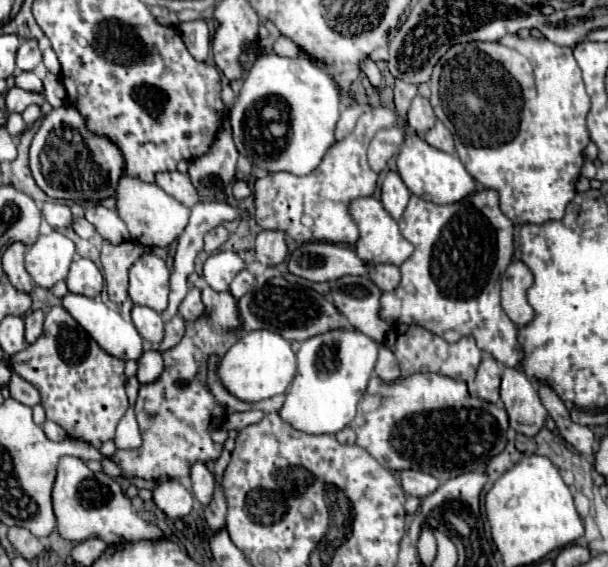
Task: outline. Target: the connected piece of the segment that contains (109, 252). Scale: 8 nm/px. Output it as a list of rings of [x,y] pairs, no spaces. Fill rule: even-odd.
[[[102,240],[100,260],[104,268],[108,298],[112,302],[122,304],[128,298],[128,270],[142,254],[148,254],[148,252],[152,252],[152,248],[136,240],[124,240],[120,244]]]

